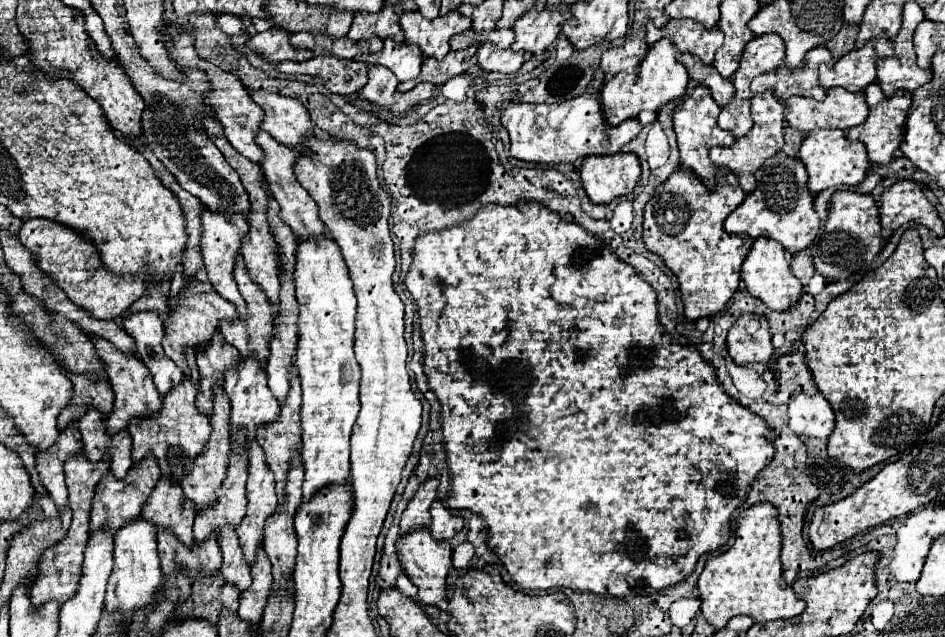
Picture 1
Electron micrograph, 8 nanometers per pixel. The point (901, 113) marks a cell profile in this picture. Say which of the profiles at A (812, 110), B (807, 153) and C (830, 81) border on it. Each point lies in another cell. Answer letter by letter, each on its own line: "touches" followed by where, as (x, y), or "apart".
A: touches (867, 112)
B: touches (863, 145)
C: touches (869, 84)

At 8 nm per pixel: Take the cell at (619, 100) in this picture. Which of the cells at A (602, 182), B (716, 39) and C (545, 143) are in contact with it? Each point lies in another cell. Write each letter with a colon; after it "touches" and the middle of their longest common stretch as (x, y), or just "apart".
A: apart
B: touches (669, 39)
C: touches (605, 116)

